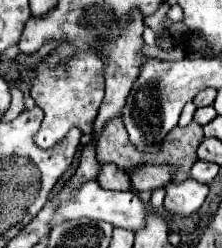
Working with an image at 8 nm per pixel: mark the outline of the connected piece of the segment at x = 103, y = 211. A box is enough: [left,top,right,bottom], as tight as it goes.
[56,179,148,231]

